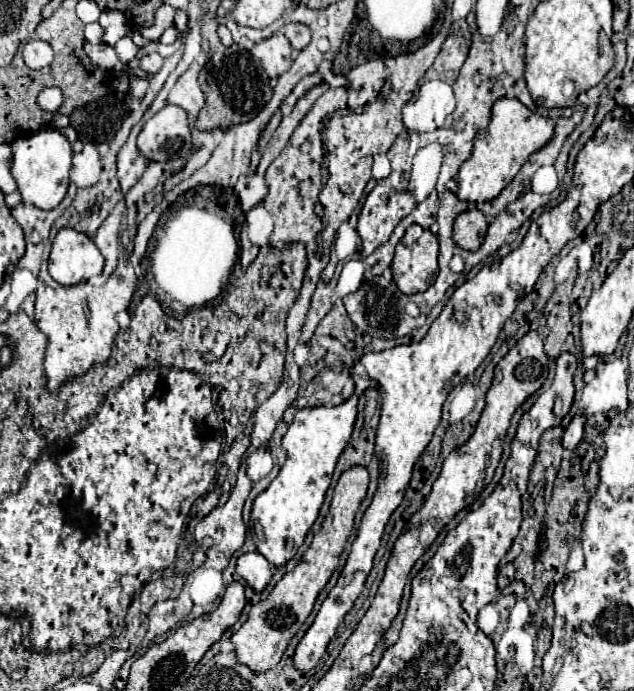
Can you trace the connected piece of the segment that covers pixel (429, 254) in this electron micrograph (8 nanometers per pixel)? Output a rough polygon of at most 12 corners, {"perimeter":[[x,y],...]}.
{"perimeter":[[410,225],[392,261],[394,283],[422,293],[438,275],[438,239]]}

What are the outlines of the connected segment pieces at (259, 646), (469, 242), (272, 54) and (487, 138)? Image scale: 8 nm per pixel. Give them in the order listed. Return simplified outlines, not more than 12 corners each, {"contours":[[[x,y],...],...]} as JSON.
{"contours":[[[342,473],[302,561],[232,635],[254,673],[278,665],[338,567],[368,491]],[[472,209],[456,217],[452,239],[476,251],[486,237],[488,221]],[[286,35],[260,41],[252,55],[270,77],[284,75],[292,65]],[[518,99],[492,105],[458,173],[460,201],[496,199],[554,133]]]}

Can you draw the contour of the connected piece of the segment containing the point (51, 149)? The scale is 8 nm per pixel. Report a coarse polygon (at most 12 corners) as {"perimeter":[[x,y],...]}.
{"perimeter":[[56,129],[12,143],[26,203],[54,209],[66,195],[72,145]]}

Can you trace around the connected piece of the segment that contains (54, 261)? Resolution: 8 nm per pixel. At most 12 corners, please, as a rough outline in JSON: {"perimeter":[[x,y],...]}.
{"perimeter":[[68,227],[56,235],[48,271],[64,287],[103,267],[92,239]]}

